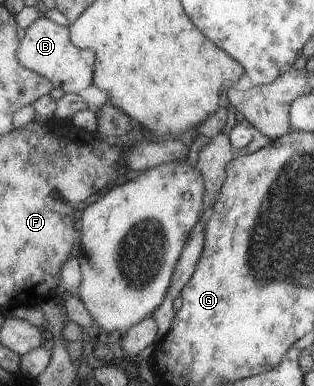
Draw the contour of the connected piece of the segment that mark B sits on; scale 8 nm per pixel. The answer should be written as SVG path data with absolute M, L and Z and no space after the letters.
M41 16L27 28L26 36L17 50L18 60L30 70L41 74L62 88L65 93L77 93L91 84L94 74L95 52L76 48L70 41L70 29Z

